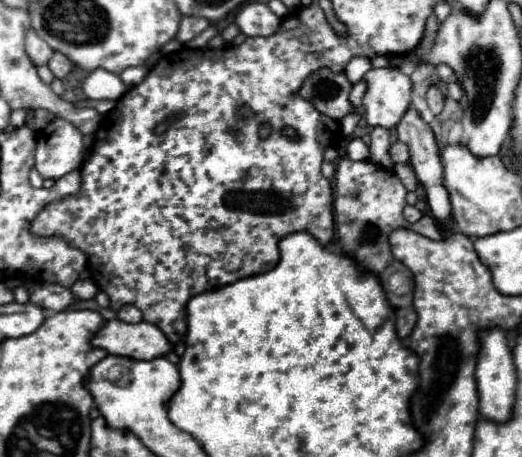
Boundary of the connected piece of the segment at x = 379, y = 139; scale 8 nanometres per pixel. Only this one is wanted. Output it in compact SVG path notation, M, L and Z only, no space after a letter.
M373 128L371 132L371 162L383 166L383 168L393 168L393 160L389 154L391 142L389 142L389 130L387 128Z

